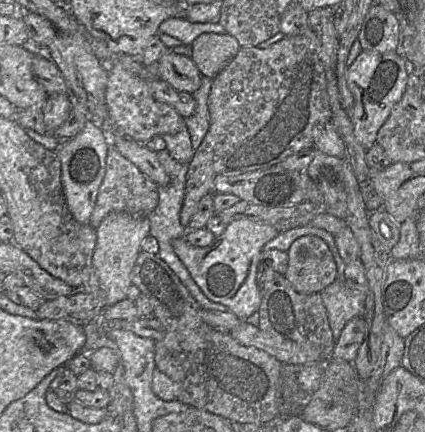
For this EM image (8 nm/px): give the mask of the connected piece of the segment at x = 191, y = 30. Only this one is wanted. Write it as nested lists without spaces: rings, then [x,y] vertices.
[[[171,17],[159,25],[158,33],[168,34],[183,45],[191,45],[203,33],[223,34],[226,31],[219,23],[192,23],[186,18]]]

